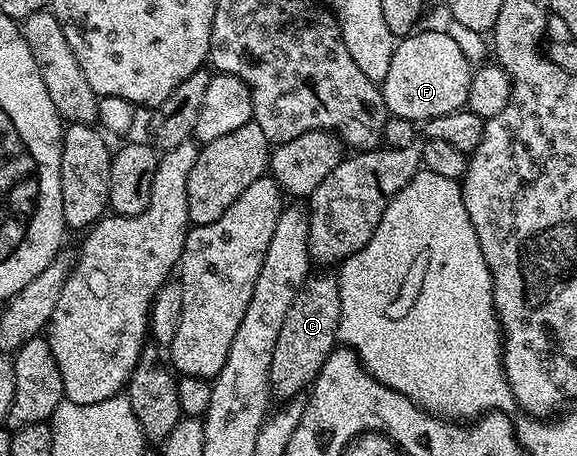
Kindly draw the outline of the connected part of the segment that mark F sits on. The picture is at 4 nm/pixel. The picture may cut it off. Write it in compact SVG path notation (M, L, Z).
M444 29L424 30L406 34L393 47L387 76L379 85L385 109L394 118L411 120L414 124L430 122L432 118L447 116L466 109L467 92L471 92L474 67L463 56L455 40Z

